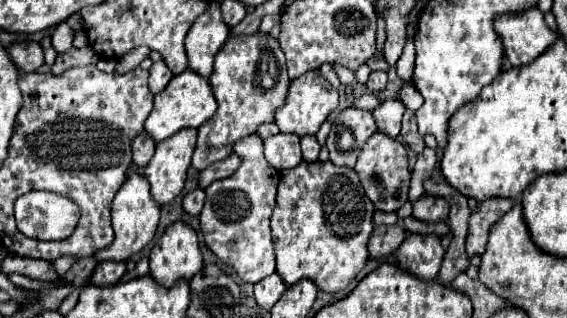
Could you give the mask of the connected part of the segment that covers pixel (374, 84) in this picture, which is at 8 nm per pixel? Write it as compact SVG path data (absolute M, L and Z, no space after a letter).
M372 71L366 87L368 87L368 91L376 93L376 91L380 91L380 89L386 87L386 81L388 81L388 79L386 79L386 71Z

